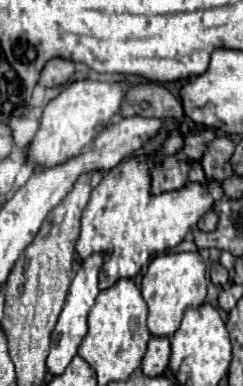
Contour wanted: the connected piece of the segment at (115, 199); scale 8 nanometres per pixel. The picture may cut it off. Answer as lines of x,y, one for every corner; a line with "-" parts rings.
128,158
116,168
106,172
102,182
92,190
90,202
82,214
80,236
76,240
78,262
94,252
106,252
108,260
102,264
100,290
108,290
120,278
136,278
138,272
168,248
178,246
186,232
196,226
212,204
224,198
220,184
208,182
206,186
188,182
182,190
164,192
150,198
150,162

